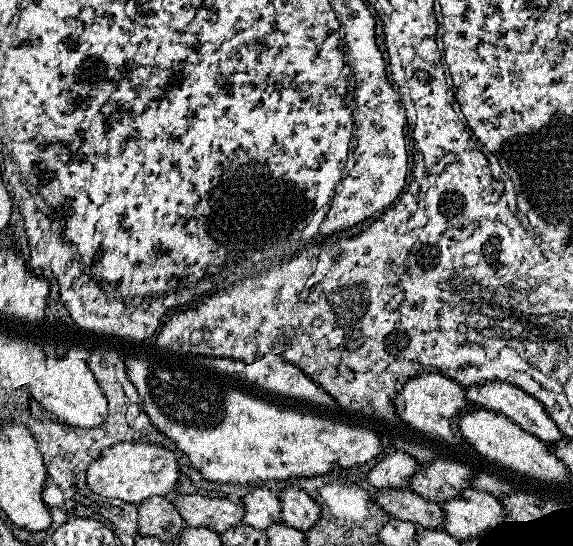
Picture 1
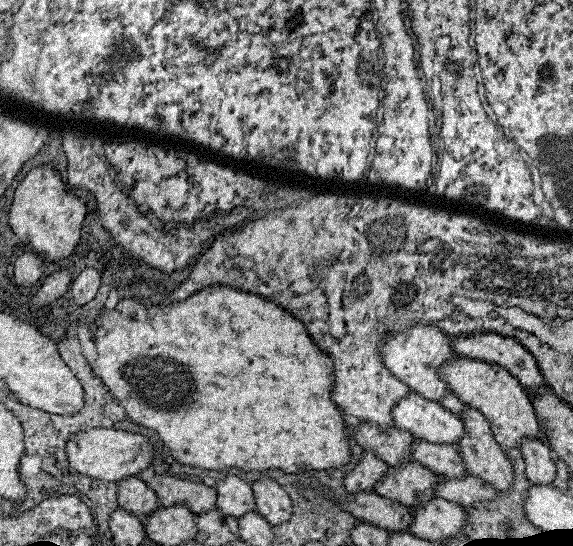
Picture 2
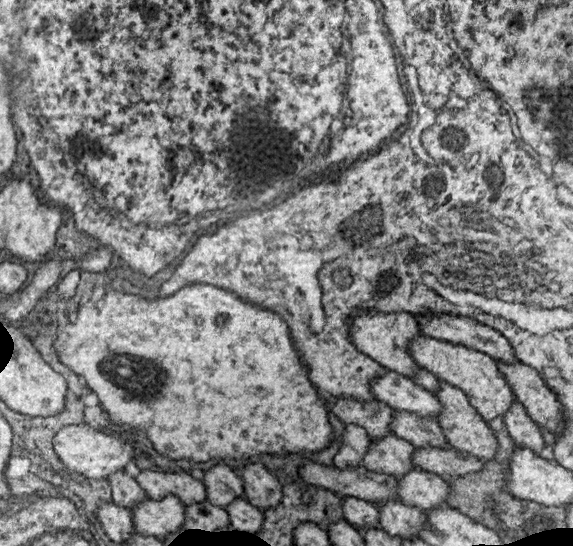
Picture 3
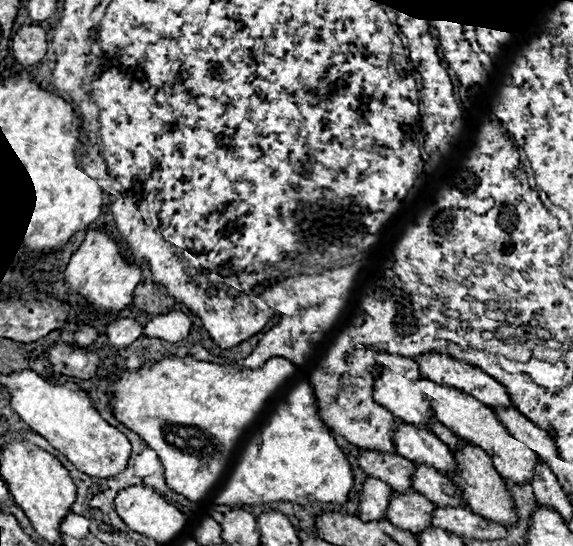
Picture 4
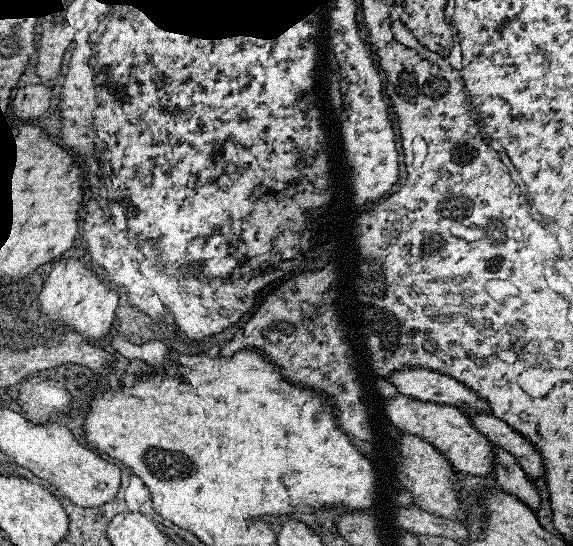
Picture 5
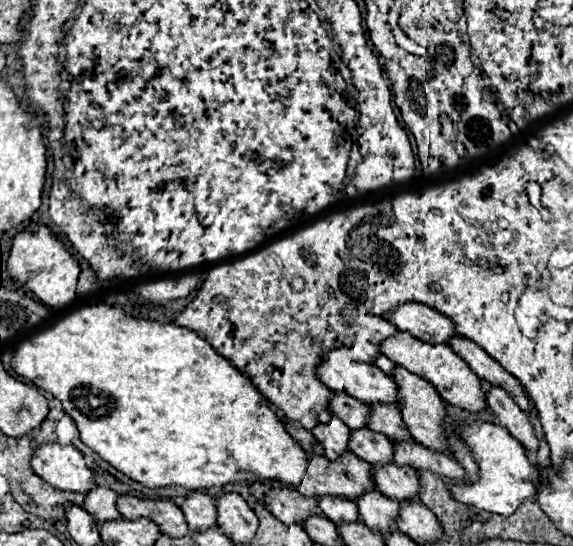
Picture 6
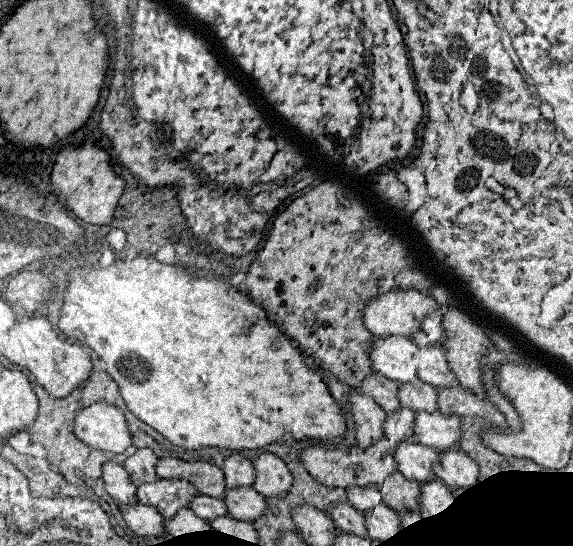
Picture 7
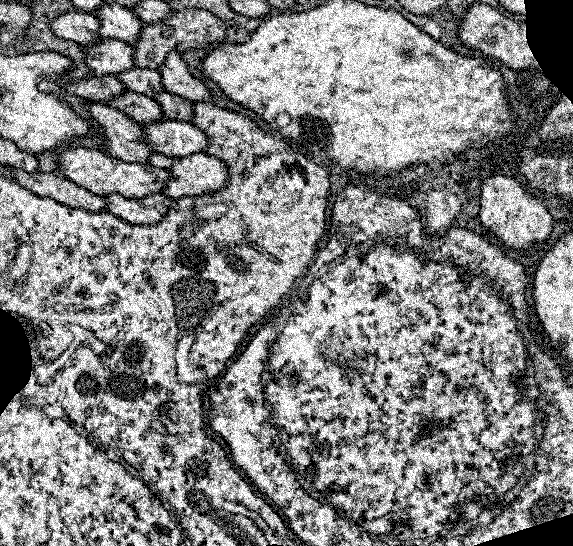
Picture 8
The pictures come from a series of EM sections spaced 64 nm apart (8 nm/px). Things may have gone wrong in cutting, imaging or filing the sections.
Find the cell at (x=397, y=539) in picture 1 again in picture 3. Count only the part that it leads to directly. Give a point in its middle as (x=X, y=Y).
(x=359, y=513)

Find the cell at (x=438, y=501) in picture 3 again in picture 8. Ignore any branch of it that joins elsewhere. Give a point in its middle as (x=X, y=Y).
(x=109, y=56)

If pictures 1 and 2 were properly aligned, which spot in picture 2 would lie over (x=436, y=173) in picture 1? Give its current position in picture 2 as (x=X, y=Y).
(x=463, y=169)

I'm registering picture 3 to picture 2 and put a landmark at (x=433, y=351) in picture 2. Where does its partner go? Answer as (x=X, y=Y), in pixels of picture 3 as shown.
(x=416, y=338)

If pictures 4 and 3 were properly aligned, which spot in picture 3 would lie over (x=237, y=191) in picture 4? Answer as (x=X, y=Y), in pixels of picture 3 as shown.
(x=182, y=139)

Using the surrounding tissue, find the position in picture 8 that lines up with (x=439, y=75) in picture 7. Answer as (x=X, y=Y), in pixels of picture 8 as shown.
(x=202, y=465)

